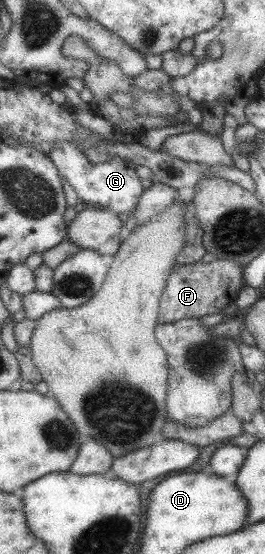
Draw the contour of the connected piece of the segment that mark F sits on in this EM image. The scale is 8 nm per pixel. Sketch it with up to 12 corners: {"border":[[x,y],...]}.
{"border":[[228,260],[174,263],[157,323],[212,315],[245,286]]}

